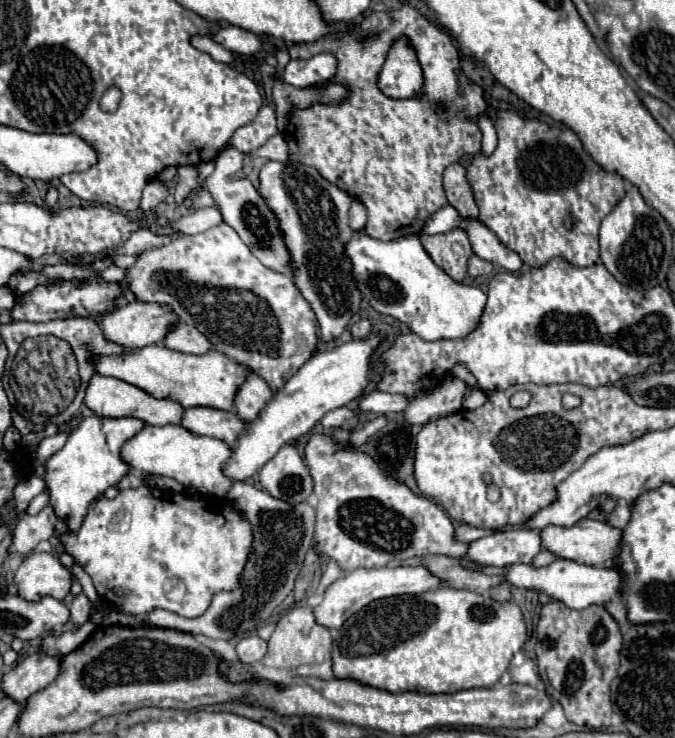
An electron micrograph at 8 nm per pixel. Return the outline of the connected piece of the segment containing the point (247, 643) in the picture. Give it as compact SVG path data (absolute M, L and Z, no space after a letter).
M247 636L237 644L237 654L245 664L263 660L263 656L267 654L267 642L259 636Z

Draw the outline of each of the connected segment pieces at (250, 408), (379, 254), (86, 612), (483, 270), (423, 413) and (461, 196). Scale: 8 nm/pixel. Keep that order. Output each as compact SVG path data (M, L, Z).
M251 374L237 392L235 398L237 414L245 422L255 422L261 410L265 410L265 406L271 400L273 400L273 390L267 386L267 382L263 378L257 378L257 374Z
M357 232L345 250L353 262L353 274L363 298L377 312L407 324L423 340L465 338L479 326L487 302L485 292L455 282L431 260L417 236L401 238L397 242L377 242L375 238Z
M85 594L75 596L73 604L71 604L71 622L75 628L81 628L91 616L91 602L87 600Z
M471 256L469 258L469 276L477 278L477 276L487 276L493 272L493 264L481 260L479 256Z
M451 378L451 382L447 386L449 386L449 390L433 390L429 396L415 398L405 410L405 420L409 424L423 426L425 422L437 420L445 414L453 414L453 410L461 410L463 392L465 392L467 384L457 378Z
M451 164L443 172L443 188L449 204L453 204L463 216L477 218L477 204L473 196L473 188L467 180L467 168L463 164Z

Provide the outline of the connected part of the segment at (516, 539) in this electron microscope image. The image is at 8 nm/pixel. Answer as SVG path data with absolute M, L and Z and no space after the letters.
M509 528L475 540L469 546L467 556L477 566L501 568L511 564L529 564L541 550L539 532Z

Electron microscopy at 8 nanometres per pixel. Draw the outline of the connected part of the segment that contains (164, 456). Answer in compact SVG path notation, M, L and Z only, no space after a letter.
M145 426L141 432L137 432L121 450L121 458L131 464L135 470L143 470L155 476L169 476L175 478L185 488L195 488L201 494L215 494L215 496L227 496L233 480L225 474L225 464L231 458L231 448L209 436L193 434L191 430L183 426Z

